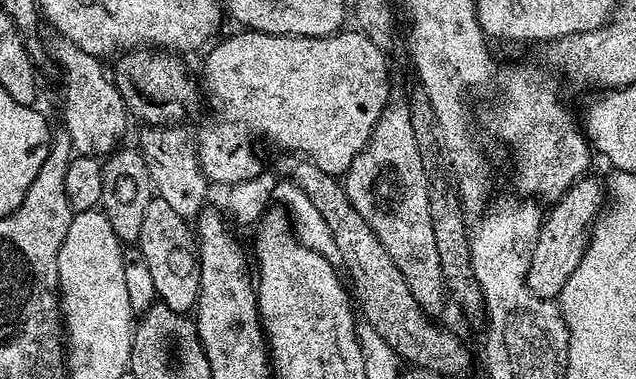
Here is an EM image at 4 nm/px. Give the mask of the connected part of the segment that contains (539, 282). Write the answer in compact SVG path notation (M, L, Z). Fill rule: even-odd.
M584 176L576 184L568 188L568 192L557 202L549 207L550 215L546 214L536 244L532 248L532 260L528 264L528 276L526 283L528 288L543 300L557 299L559 292L568 284L568 276L576 270L576 264L580 262L580 256L586 248L588 241L588 227L598 217L604 206L604 186L591 176Z

